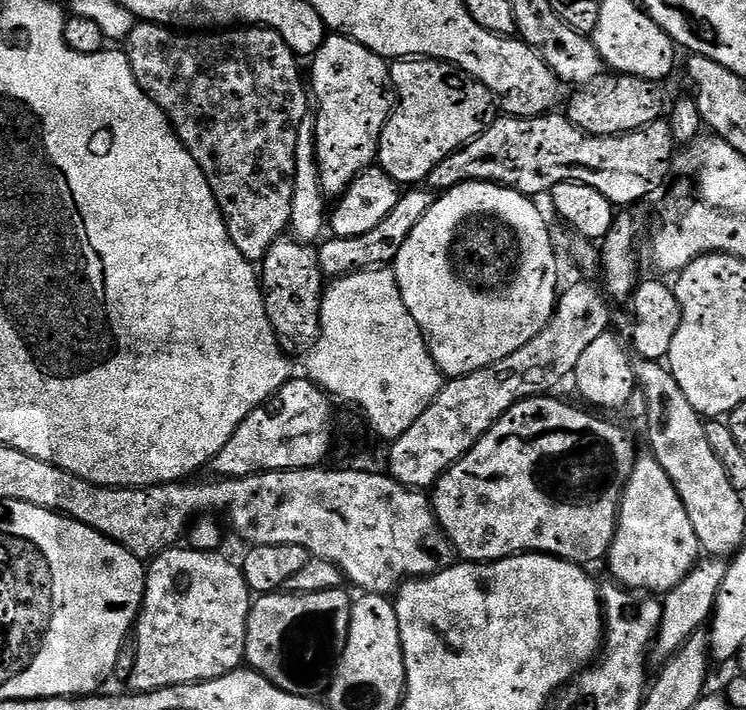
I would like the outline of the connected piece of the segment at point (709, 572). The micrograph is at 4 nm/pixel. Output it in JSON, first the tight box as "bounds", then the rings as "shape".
{"bounds":[650,558,727,662],"shape":[[[704,558],[695,568],[678,582],[670,591],[663,593],[660,609],[662,618],[656,628],[656,639],[650,649],[653,661],[667,662],[689,640],[697,635],[709,623],[716,596],[722,586],[722,578],[726,578],[727,563],[720,558]]]}

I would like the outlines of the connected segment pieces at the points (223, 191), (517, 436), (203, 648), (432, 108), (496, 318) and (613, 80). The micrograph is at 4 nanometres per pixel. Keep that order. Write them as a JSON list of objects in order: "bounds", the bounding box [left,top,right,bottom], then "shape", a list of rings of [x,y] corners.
[{"bounds":[122,22,306,262],"shape":[[[138,22],[134,30],[130,30],[128,39],[123,41],[122,50],[128,56],[130,70],[134,70],[134,78],[138,86],[153,102],[168,115],[168,121],[176,129],[176,135],[186,146],[186,150],[198,162],[202,174],[206,174],[206,182],[210,182],[210,190],[218,202],[220,212],[226,222],[226,230],[230,234],[230,242],[238,246],[238,250],[253,262],[263,261],[275,240],[285,235],[290,228],[290,202],[294,196],[294,158],[296,143],[300,133],[300,103],[306,100],[306,88],[300,85],[300,64],[296,53],[286,46],[286,42],[274,30],[263,26],[233,26],[227,30],[177,30],[162,24],[146,24]]]},{"bounds":[430,395,634,566],"shape":[[[555,395],[528,396],[525,400],[519,400],[475,446],[457,462],[452,464],[441,474],[431,489],[430,499],[436,520],[441,530],[447,534],[452,543],[455,555],[468,562],[487,562],[501,560],[507,556],[518,556],[521,552],[543,552],[546,556],[556,556],[560,560],[568,560],[572,564],[589,566],[595,560],[603,561],[608,555],[608,548],[612,545],[612,539],[616,533],[616,513],[620,510],[620,494],[624,490],[624,484],[628,481],[628,475],[632,473],[634,455],[632,456],[632,444],[628,436],[616,424],[608,420],[599,420],[591,411],[583,412],[572,404],[563,404],[555,400]]]},{"bounds":[126,546,254,693],"shape":[[[177,546],[151,557],[149,564],[152,565],[148,572],[146,568],[144,576],[144,603],[134,625],[136,661],[126,681],[133,693],[156,692],[160,688],[213,680],[237,671],[245,663],[248,615],[254,596],[248,591],[243,571],[220,555],[219,551],[201,552],[191,546]]]},{"bounds":[378,59,494,186],"shape":[[[397,59],[390,68],[390,84],[394,89],[394,107],[380,135],[378,164],[400,186],[416,186],[427,181],[430,170],[434,170],[434,166],[438,166],[442,158],[446,158],[451,152],[457,152],[463,144],[468,144],[475,136],[483,134],[493,115],[491,112],[492,104],[494,108],[494,97],[491,90],[479,84],[473,76],[467,76],[443,60]]]},{"bounds":[394,180,558,377],"shape":[[[471,180],[468,184],[459,184],[441,191],[433,199],[430,210],[426,210],[426,214],[422,214],[422,218],[416,223],[414,230],[410,230],[406,242],[402,242],[402,250],[398,250],[394,261],[394,271],[402,294],[402,302],[406,302],[406,310],[410,310],[414,322],[420,328],[420,333],[424,335],[424,341],[428,343],[428,349],[434,362],[440,367],[440,371],[445,377],[469,376],[471,372],[482,370],[494,362],[502,362],[502,358],[514,354],[514,350],[522,350],[522,346],[526,346],[526,342],[530,342],[530,338],[537,336],[556,313],[558,299],[556,248],[552,245],[552,232],[548,229],[548,224],[544,221],[544,216],[536,204],[539,203],[533,197],[515,192],[513,188],[505,188],[503,184]]]},{"bounds":[566,74,665,136],"shape":[[[604,74],[595,82],[573,91],[576,93],[568,100],[566,115],[572,123],[591,136],[621,136],[624,132],[645,128],[650,122],[665,115],[664,96],[660,88],[661,85],[654,80],[623,74]]]}]

